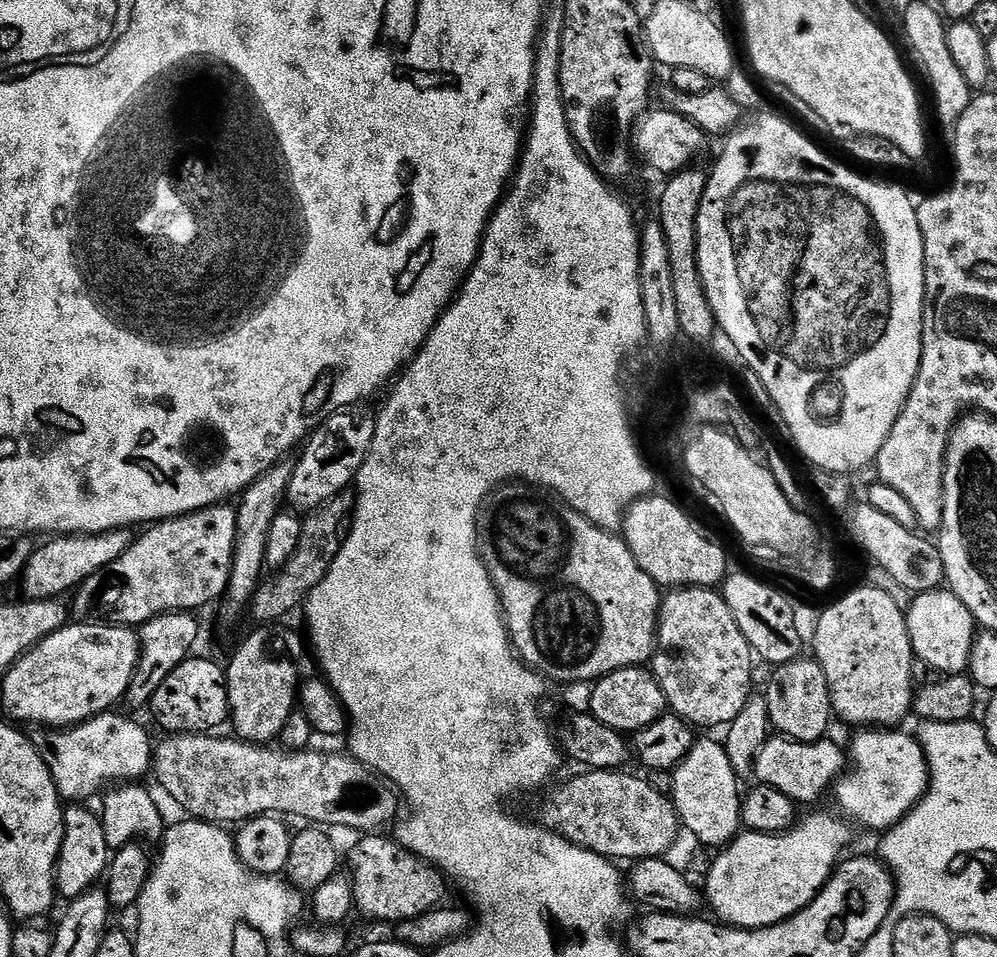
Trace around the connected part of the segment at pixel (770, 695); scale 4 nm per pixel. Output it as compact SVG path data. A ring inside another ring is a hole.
M801 658L775 669L776 681L766 692L771 727L781 737L803 744L817 744L829 735L828 727L834 721L832 695L823 666L815 658Z

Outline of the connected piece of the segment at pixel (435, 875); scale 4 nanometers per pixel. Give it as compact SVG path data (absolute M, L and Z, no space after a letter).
M364 834L346 856L352 878L352 899L357 913L372 920L385 920L389 926L413 920L445 903L444 895L450 887L443 872L433 864L427 864L421 856L400 845L391 835Z

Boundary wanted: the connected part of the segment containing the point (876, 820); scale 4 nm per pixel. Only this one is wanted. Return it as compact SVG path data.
M904 730L857 731L852 752L850 748L851 759L852 756L856 759L856 768L852 773L849 771L834 788L836 800L844 807L845 814L878 832L897 826L922 801L931 780L924 748L913 735L911 737L900 731Z

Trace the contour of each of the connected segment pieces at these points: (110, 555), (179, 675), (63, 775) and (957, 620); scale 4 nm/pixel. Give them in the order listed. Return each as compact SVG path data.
M127 529L118 531L68 534L60 536L33 551L31 559L22 573L21 595L28 600L51 600L63 597L64 593L75 591L97 573L122 555L132 541Z
M187 659L176 665L176 669L172 671L166 678L166 682L162 682L162 686L158 686L156 693L152 695L150 708L156 711L156 716L160 719L160 724L168 734L179 734L181 732L194 732L197 734L212 734L229 723L230 711L228 707L228 688L225 669L216 665L215 659L210 660L193 660Z
M109 710L70 728L57 730L36 726L31 729L31 742L52 771L56 789L65 801L88 802L86 800L95 792L103 793L117 782L143 781L143 776L153 771L154 740L148 737L147 730L138 721L118 713Z
M937 590L921 592L915 597L912 605L907 605L908 629L912 638L912 648L917 657L920 656L938 674L964 674L969 671L972 661L972 649L975 647L978 637L978 625L973 618L971 610L958 599L950 590Z

